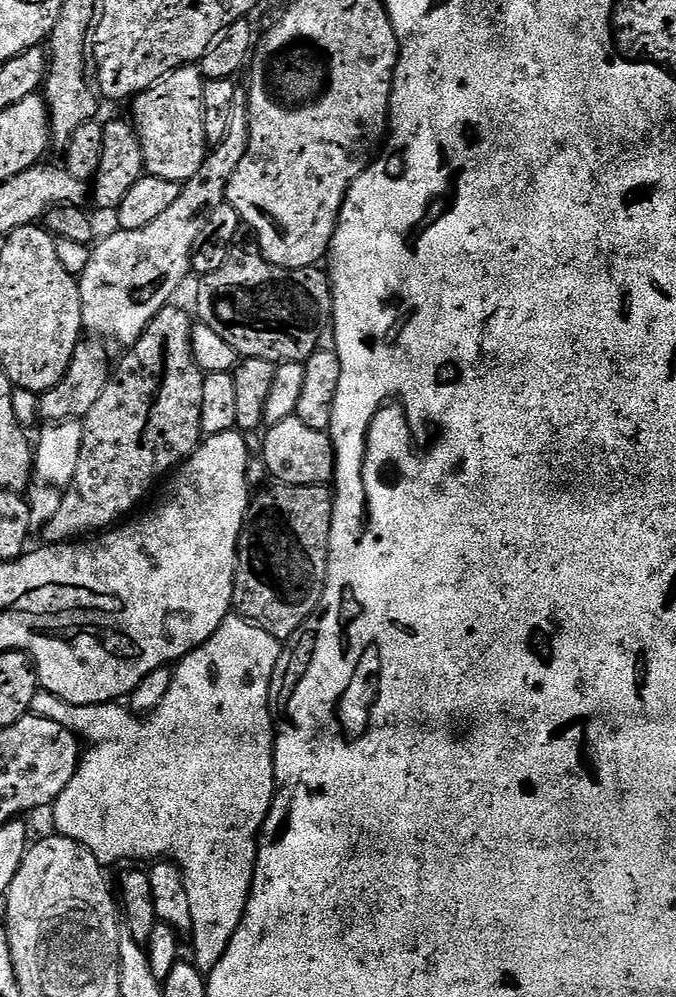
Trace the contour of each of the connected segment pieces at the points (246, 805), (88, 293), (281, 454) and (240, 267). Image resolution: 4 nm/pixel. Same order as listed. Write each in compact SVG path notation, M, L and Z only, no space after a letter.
M230 614L222 622L222 626L214 630L214 634L208 641L198 645L194 651L186 654L184 659L175 665L170 690L166 690L166 698L162 698L159 706L143 718L120 702L78 706L68 704L62 698L43 690L37 691L32 703L32 712L35 715L50 718L50 722L58 722L58 726L66 726L66 730L79 736L87 745L83 749L74 778L70 778L70 786L66 786L66 790L62 790L56 803L51 805L50 813L52 812L52 820L56 823L55 831L61 836L86 846L86 850L90 850L90 854L94 854L94 858L98 858L98 862L105 866L120 864L123 860L155 862L165 858L177 864L184 872L186 895L190 898L190 918L192 919L190 936L191 939L193 938L192 948L196 951L194 963L205 974L211 972L214 966L218 966L218 958L226 954L226 946L230 946L230 938L234 938L234 930L238 930L238 922L242 922L242 914L246 910L246 902L252 889L252 879L256 873L256 842L264 830L264 820L268 816L268 811L272 809L272 800L276 797L276 775L274 774L276 737L274 712L270 707L270 693L272 675L276 669L276 663L280 661L281 651L281 641L266 634L266 630L262 630L250 620L245 620L239 614Z
M240 90L232 103L226 138L222 138L222 142L209 151L208 157L202 162L202 170L198 170L194 178L183 181L178 199L161 216L154 218L150 226L142 226L142 230L115 230L92 248L92 257L86 264L86 270L78 277L78 283L82 298L82 322L93 337L103 338L108 342L113 340L116 344L124 344L123 346L135 344L150 321L171 301L168 299L183 286L184 279L192 272L192 251L198 242L198 234L202 234L206 218L210 218L210 214L214 214L218 206L226 203L228 183L230 178L234 178L234 170L238 170L238 162L246 158L249 138L248 93Z
M293 415L269 427L264 433L264 464L273 476L273 481L294 486L328 486L333 483L336 475L336 448L327 432L313 430Z
M236 250L218 270L199 277L198 283L195 315L199 323L210 326L210 330L230 342L240 358L266 358L266 362L275 365L306 361L321 347L323 340L320 339L324 332L326 336L332 322L332 282L327 271L316 266L283 268L269 262L259 251Z

